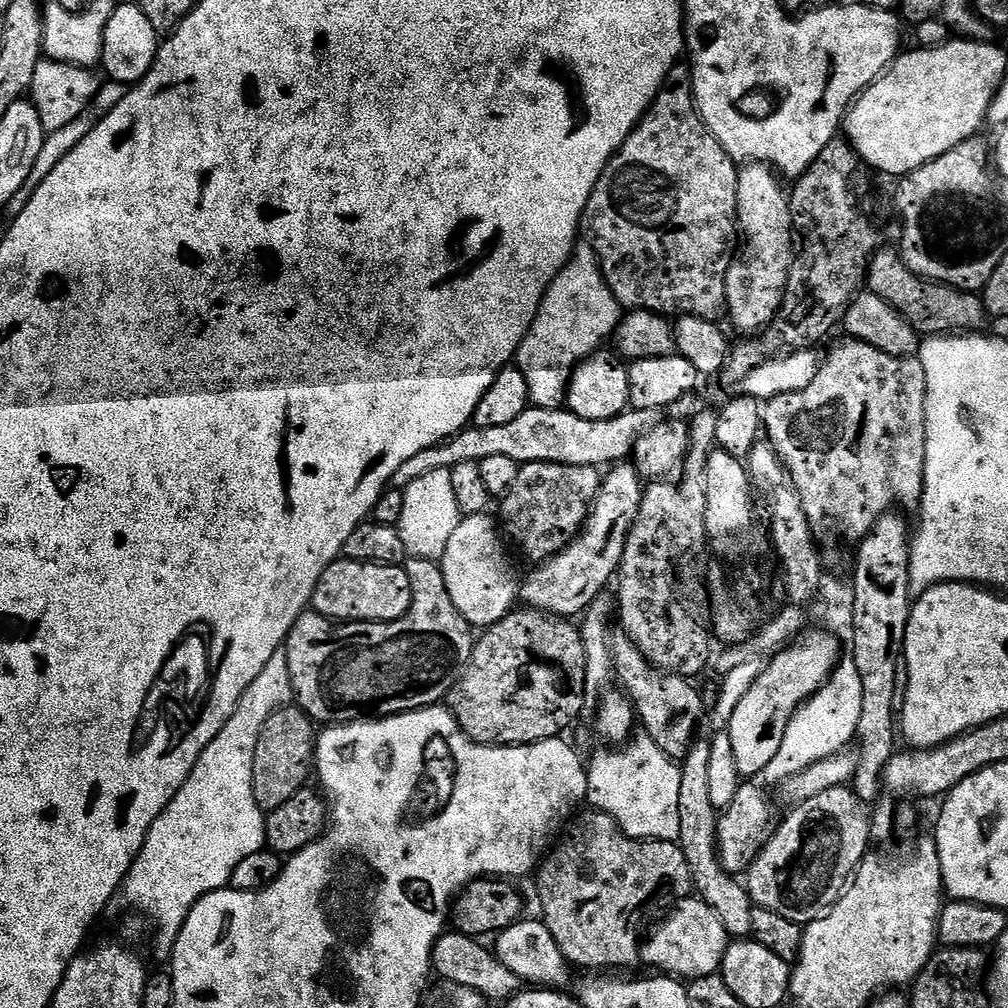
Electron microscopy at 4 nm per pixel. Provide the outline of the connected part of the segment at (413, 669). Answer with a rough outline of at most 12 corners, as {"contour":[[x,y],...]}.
{"contour":[[435,560],[390,622],[296,619],[299,707],[324,726],[439,705],[474,628]]}

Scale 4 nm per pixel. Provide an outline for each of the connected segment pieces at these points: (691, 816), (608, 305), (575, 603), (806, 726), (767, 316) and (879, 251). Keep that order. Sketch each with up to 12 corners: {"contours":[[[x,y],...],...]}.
{"contours":[[[711,739],[682,762],[678,834],[695,895],[751,937],[747,887],[722,866]],[[583,242],[516,352],[531,407],[565,403],[622,306]],[[611,467],[583,531],[519,585],[527,607],[574,618],[619,571],[643,489]],[[837,661],[759,779],[786,778],[856,740],[861,674]],[[767,164],[739,169],[742,243],[726,316],[756,334],[780,311],[792,211]],[[877,247],[866,288],[921,337],[976,334],[977,293],[916,276]]]}

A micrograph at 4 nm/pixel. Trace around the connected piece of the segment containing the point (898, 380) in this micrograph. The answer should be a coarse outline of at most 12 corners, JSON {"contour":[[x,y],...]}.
{"contour":[[844,338],[762,432],[816,543],[919,509],[926,370]]}

